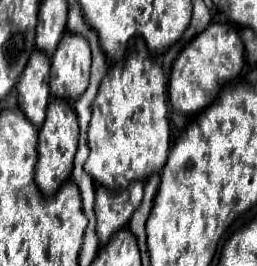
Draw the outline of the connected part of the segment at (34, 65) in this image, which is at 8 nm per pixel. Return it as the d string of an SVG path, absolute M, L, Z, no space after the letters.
M34 50L24 74L20 76L16 90L18 90L18 104L30 122L40 128L46 118L46 106L50 102L48 90L48 54L42 50Z

